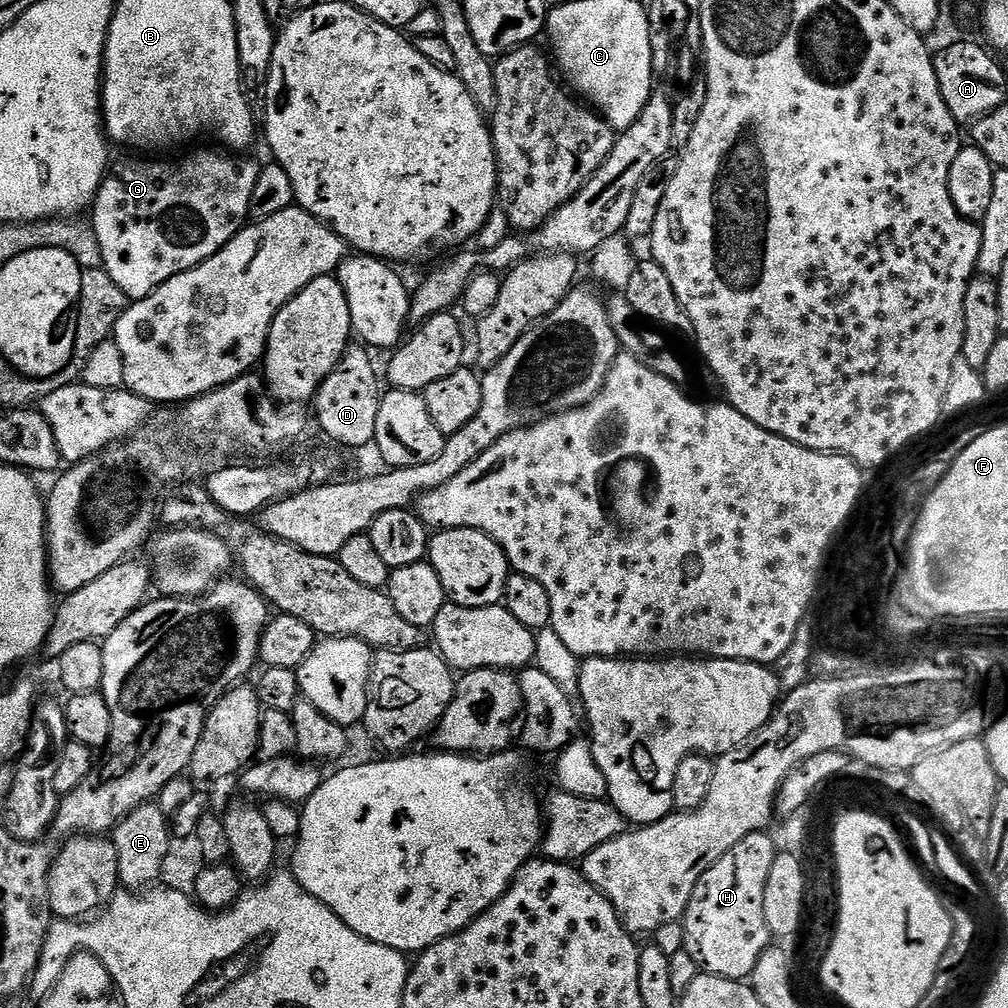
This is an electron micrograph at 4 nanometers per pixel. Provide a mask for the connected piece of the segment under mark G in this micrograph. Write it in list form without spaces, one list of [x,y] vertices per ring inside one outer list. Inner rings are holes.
[[[224,150],[216,151],[220,152],[196,152],[193,156],[188,156],[185,160],[178,161],[177,164],[151,164],[148,160],[132,160],[129,164],[118,165],[116,172],[114,168],[114,170],[105,175],[104,183],[101,184],[100,189],[96,192],[96,199],[92,202],[90,223],[94,234],[98,238],[98,246],[102,250],[104,272],[110,274],[110,278],[114,278],[118,290],[122,290],[122,294],[126,294],[129,301],[135,302],[146,298],[155,288],[162,286],[170,278],[174,278],[178,274],[182,274],[186,270],[206,262],[214,254],[218,254],[218,250],[222,250],[222,246],[230,243],[238,235],[240,229],[245,227],[246,221],[249,219],[250,202],[254,198],[254,182],[258,182],[261,165],[259,163],[255,164],[252,160],[244,160],[239,168],[236,165],[235,158],[232,157],[235,155]]]

